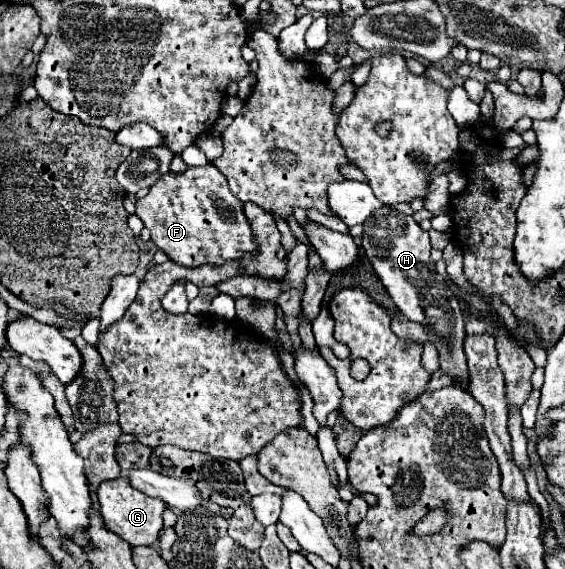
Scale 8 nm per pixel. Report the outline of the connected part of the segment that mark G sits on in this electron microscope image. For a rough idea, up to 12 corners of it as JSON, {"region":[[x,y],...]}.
{"region":[[101,483],[105,527],[129,545],[153,545],[163,529],[161,499]]}

